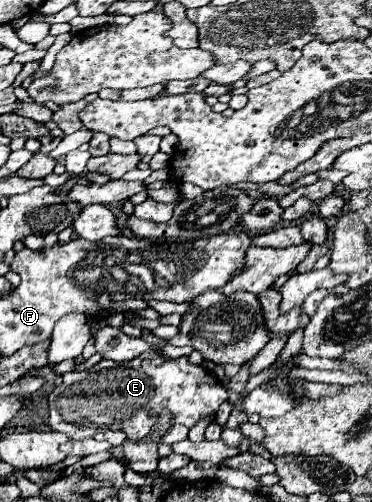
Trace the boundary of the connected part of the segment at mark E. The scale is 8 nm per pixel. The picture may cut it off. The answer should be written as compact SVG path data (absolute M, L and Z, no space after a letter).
M148 349L140 357L136 357L132 361L126 361L126 363L102 359L100 363L96 363L90 369L64 373L62 381L66 381L66 383L54 387L54 391L50 393L50 419L48 419L48 425L50 425L52 431L68 433L70 439L94 437L100 429L102 431L120 429L128 435L128 439L136 441L136 439L142 439L148 433L152 433L152 429L156 427L156 423L160 419L162 409L170 411L172 423L182 423L190 429L198 421L202 421L206 417L214 417L218 413L220 405L228 399L228 393L226 393L224 385L218 381L216 375L212 375L212 383L210 383L210 375L202 365L192 365L188 361L188 357L164 359L160 349Z

